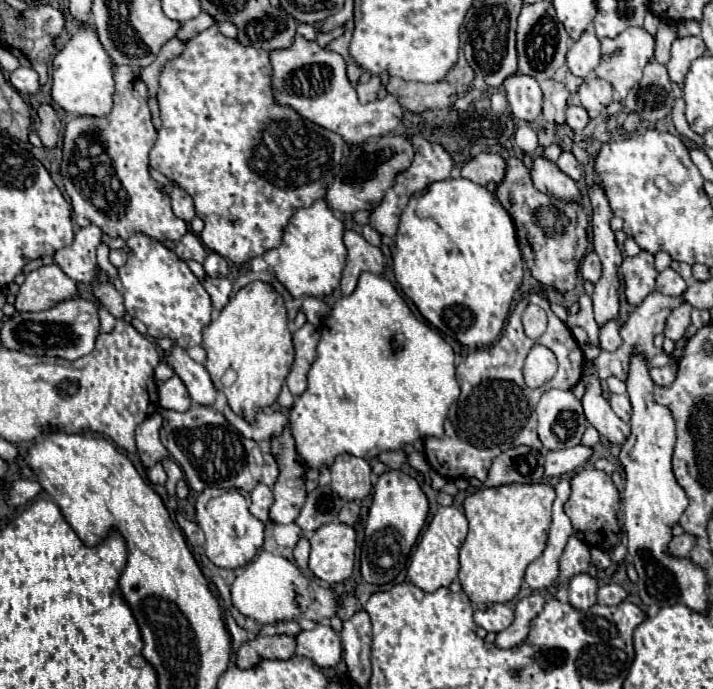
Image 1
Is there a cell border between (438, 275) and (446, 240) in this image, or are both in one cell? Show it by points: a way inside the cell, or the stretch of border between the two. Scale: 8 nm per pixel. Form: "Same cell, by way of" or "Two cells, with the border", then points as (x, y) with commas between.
Same cell, by way of (440, 254)

